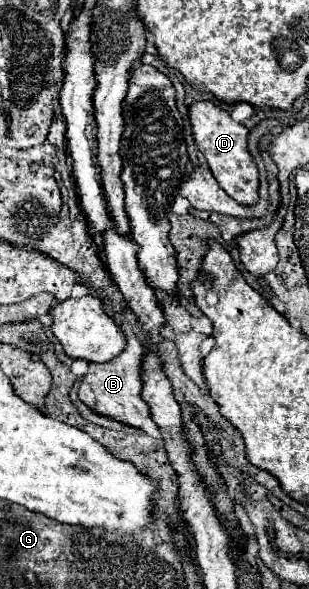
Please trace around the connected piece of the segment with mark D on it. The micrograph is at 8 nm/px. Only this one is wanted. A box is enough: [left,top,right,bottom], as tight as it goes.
[188,101,258,205]

